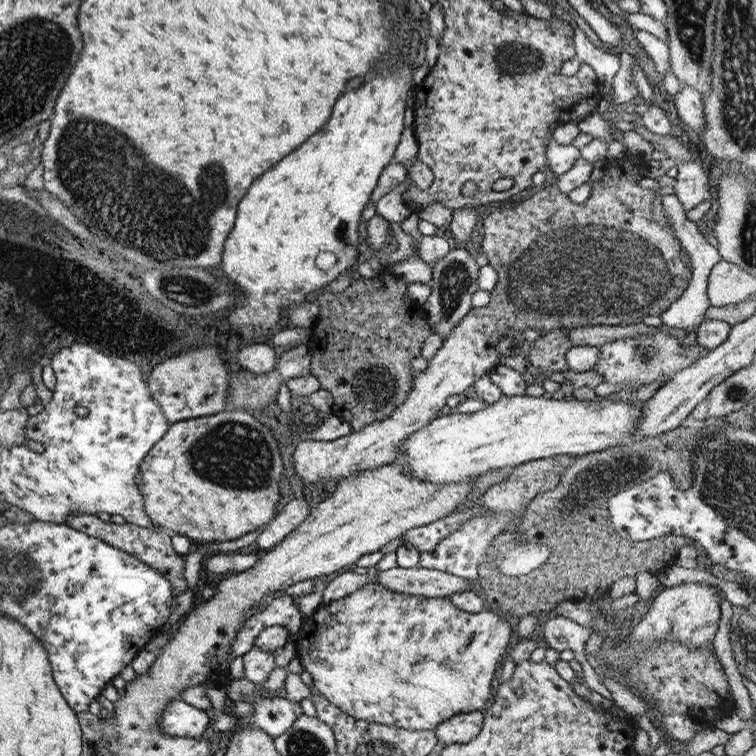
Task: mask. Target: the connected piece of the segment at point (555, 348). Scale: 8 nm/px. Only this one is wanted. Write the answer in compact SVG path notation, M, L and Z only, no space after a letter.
M568 329L542 331L532 345L534 348L528 354L530 364L534 360L534 366L541 367L545 371L566 372L568 370L566 352L573 347L568 339Z

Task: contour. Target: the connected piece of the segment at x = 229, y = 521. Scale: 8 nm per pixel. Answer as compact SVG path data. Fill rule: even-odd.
M240 408L237 410L226 409L213 415L206 415L198 418L186 419L172 423L168 427L168 431L164 437L154 444L150 452L142 460L142 464L138 464L139 468L139 487L140 495L144 501L144 510L146 515L150 517L154 525L158 525L165 529L166 532L171 534L180 533L184 534L196 542L203 544L226 542L226 540L236 540L245 534L258 530L260 526L268 524L276 514L276 506L282 500L282 492L280 492L280 478L285 474L285 468L280 459L280 450L278 449L278 442L276 442L272 431L262 424L254 415L249 412L242 411Z

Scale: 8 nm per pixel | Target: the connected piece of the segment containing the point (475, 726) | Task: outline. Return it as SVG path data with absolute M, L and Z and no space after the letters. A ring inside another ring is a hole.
M483 711L456 715L440 724L435 730L438 740L446 745L474 740L483 728Z

